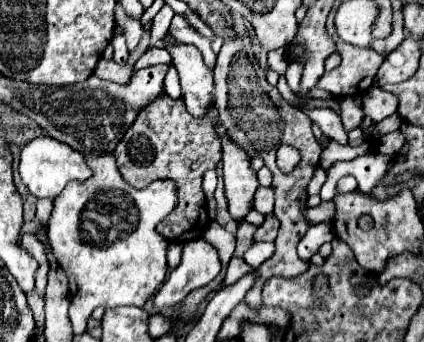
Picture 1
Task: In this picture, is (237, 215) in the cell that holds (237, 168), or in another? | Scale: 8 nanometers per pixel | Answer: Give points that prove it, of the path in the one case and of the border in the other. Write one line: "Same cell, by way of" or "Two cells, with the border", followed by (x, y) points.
Same cell, by way of (239, 191)

